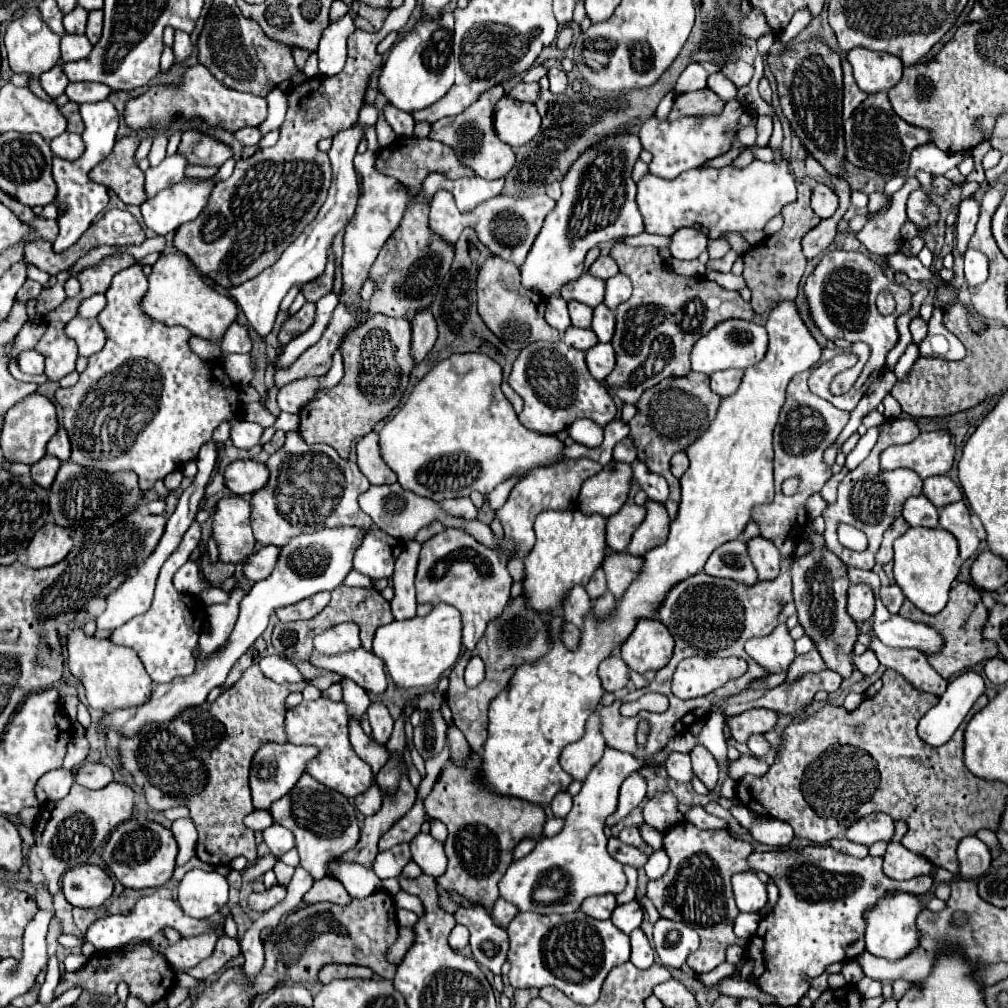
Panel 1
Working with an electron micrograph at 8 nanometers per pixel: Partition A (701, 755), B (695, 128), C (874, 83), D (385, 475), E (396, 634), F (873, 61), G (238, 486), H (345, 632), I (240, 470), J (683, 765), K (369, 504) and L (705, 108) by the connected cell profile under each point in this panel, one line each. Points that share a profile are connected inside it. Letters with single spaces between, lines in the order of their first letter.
A
B
C F
D
E
G I
H
J
K
L

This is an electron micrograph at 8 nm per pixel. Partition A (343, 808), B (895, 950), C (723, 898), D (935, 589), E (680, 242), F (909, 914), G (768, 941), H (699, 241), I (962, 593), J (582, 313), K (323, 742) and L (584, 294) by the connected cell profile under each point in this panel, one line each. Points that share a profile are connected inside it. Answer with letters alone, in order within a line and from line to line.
A
B F
C
D
E H
G
I
J
K
L

